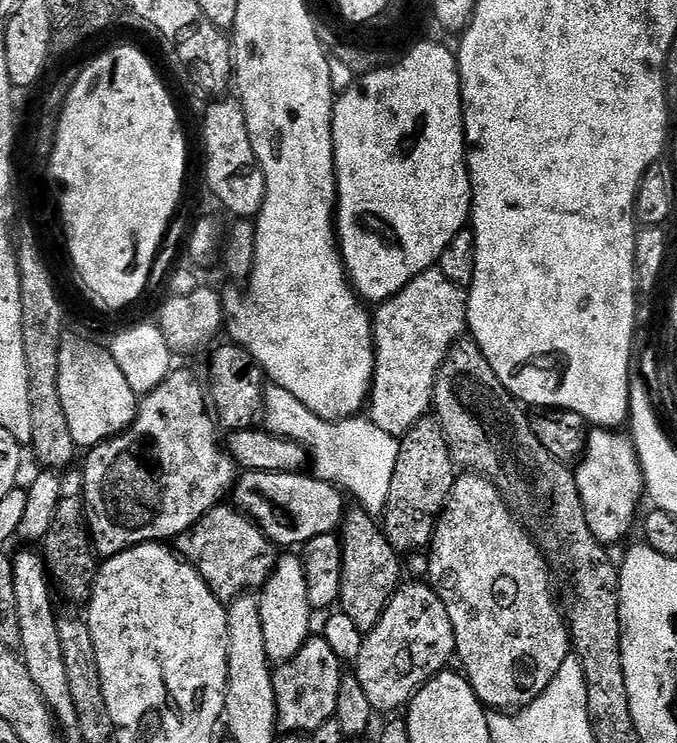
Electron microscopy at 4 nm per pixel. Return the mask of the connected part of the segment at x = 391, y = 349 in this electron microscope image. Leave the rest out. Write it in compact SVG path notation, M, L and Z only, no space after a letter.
M429 270L411 280L397 296L381 303L379 308L380 313L374 316L372 326L375 364L372 367L372 390L366 404L366 416L378 429L400 438L425 419L433 407L436 376L457 347L456 339L466 332L466 300L461 289L448 282L439 270Z

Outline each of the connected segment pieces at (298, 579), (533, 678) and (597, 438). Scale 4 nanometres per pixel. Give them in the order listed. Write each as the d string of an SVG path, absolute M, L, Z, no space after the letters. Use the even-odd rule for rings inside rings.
M284 554L277 559L276 569L272 571L272 576L264 583L258 596L262 642L269 661L272 662L285 662L294 658L294 654L298 654L300 647L310 638L308 623L314 614L308 607L306 598L304 561L299 555L292 555L296 554Z
M467 474L455 481L452 486L451 493L444 511L440 513L440 518L436 522L436 529L432 535L432 542L428 556L428 577L427 583L438 594L438 598L446 606L446 614L450 618L450 626L454 630L454 638L456 639L455 659L460 659L459 667L462 669L463 675L468 681L472 693L480 700L481 704L492 708L512 708L511 710L519 710L527 704L534 703L543 692L546 686L550 686L550 682L558 674L558 670L562 666L564 660L570 656L570 629L565 621L565 617L558 611L557 601L554 598L554 588L550 583L549 565L546 560L538 562L538 554L541 552L536 545L536 541L528 535L527 531L518 523L513 511L504 503L503 496L500 495L498 489L492 484L491 480L480 474Z
M616 430L589 431L582 455L574 468L574 492L584 508L585 524L601 546L618 543L631 530L636 520L636 507L640 500L642 502L642 493L645 491L644 476L632 441L627 435L619 436L612 431Z

